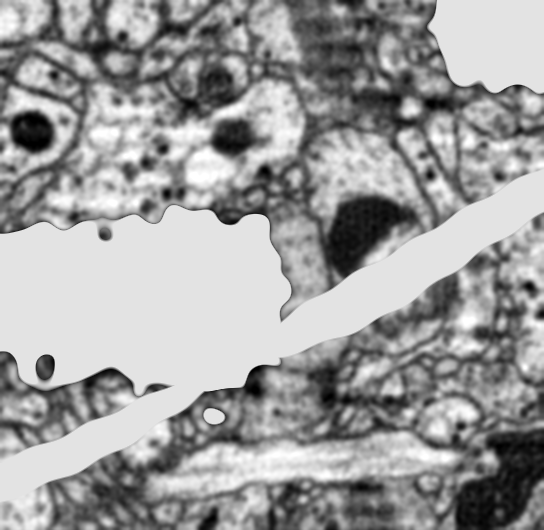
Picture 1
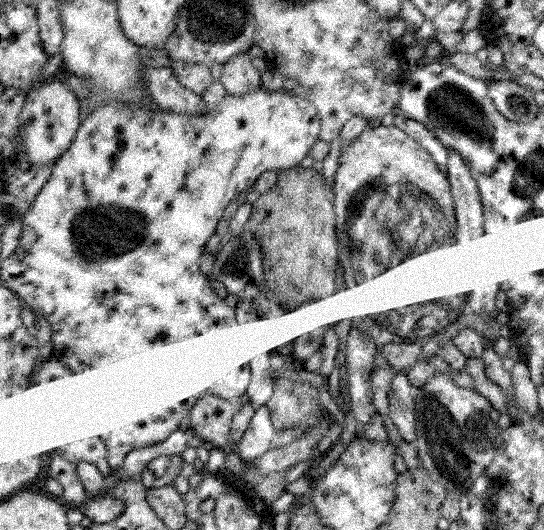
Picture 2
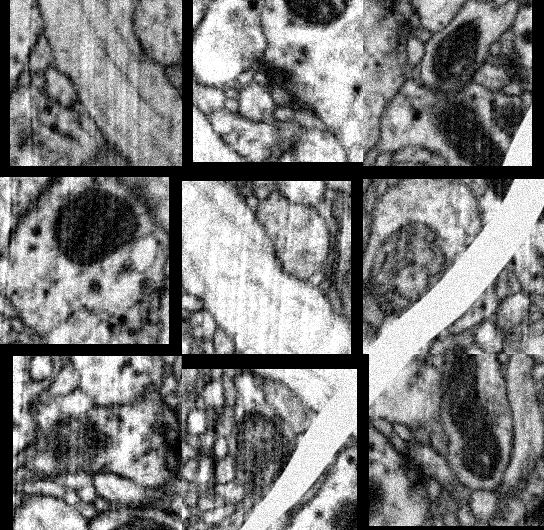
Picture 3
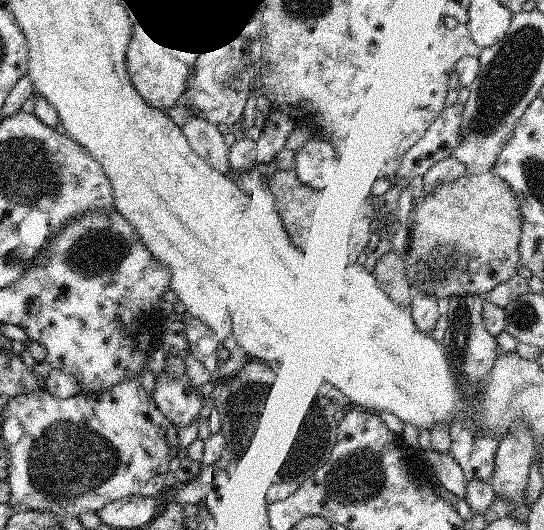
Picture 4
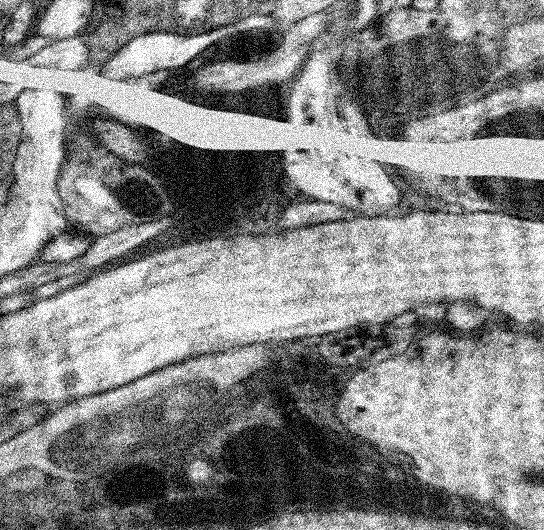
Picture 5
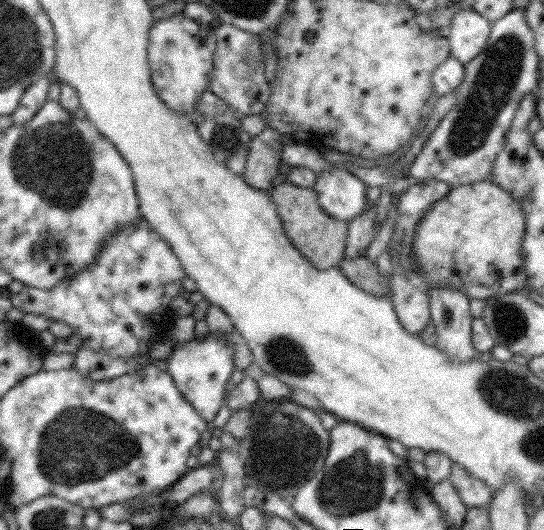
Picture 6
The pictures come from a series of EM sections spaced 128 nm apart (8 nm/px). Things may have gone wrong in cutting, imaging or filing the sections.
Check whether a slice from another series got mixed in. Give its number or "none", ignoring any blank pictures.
5

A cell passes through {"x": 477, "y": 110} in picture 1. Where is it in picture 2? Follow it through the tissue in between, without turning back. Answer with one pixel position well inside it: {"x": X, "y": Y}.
{"x": 516, "y": 103}

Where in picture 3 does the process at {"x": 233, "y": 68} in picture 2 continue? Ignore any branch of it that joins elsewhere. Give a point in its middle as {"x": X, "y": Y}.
{"x": 256, "y": 105}

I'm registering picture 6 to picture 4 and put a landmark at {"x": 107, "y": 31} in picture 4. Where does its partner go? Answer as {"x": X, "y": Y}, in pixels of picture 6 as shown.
{"x": 126, "y": 22}

